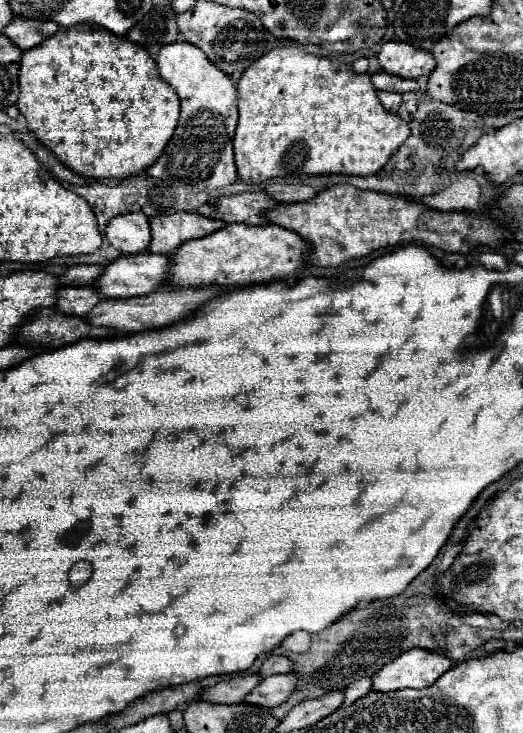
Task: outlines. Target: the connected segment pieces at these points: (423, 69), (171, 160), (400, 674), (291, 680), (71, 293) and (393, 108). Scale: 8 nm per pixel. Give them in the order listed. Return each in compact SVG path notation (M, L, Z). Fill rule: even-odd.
M403 41L383 43L377 59L385 73L403 79L427 77L435 67L435 61L429 51L419 51L417 47L411 47Z
M175 41L157 55L157 69L181 99L181 119L161 157L147 169L147 175L179 183L193 191L219 189L237 181L233 161L233 135L237 127L237 87L219 71L199 47Z
M409 649L395 661L387 663L375 677L375 691L397 689L425 689L433 685L447 669L453 667L453 659L429 649Z
M295 673L269 675L247 695L245 703L255 703L255 705L263 705L263 707L277 707L291 697L291 693L297 689L297 681L299 681L299 677Z
M63 287L57 297L59 311L65 311L69 315L85 317L87 311L91 311L103 297L97 293L95 287Z
M377 91L377 97L379 97L381 105L383 105L389 113L397 113L397 109L399 109L399 105L401 105L401 95L399 95L399 93Z

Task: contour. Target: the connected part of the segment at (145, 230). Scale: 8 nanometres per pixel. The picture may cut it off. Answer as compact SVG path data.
M143 213L119 215L119 217L111 219L105 233L107 233L109 243L125 255L145 253L151 243L149 217Z

